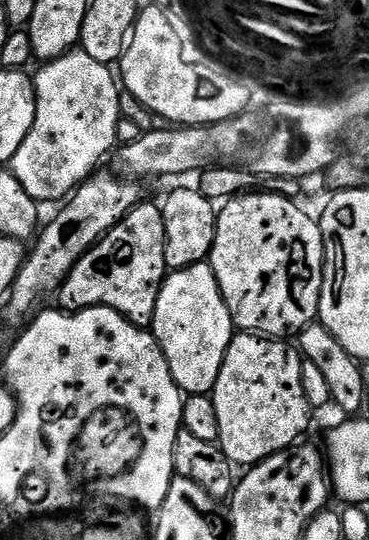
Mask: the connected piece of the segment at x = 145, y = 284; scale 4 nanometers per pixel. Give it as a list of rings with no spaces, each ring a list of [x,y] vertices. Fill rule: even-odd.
[[[142,203],[80,257],[62,283],[55,300],[65,311],[105,305],[123,314],[131,324],[148,330],[153,324],[155,303],[166,276],[163,215],[156,204]]]

